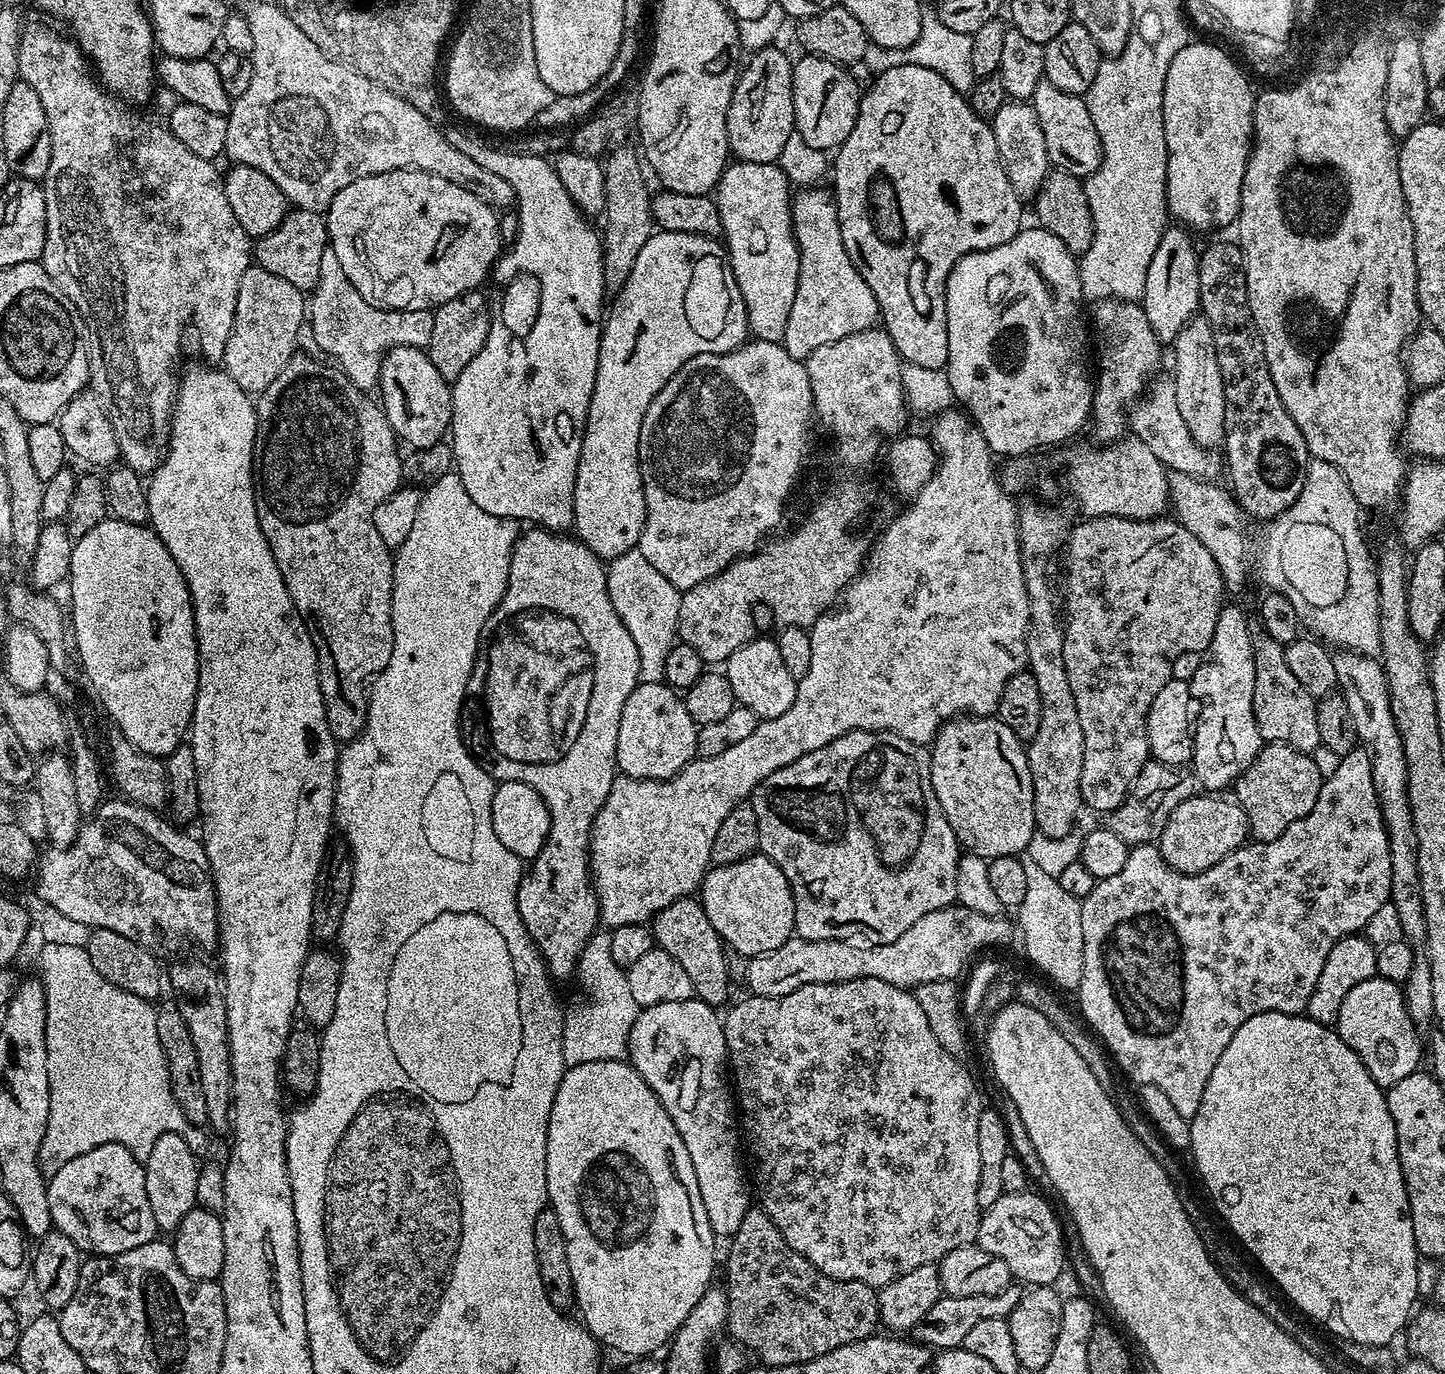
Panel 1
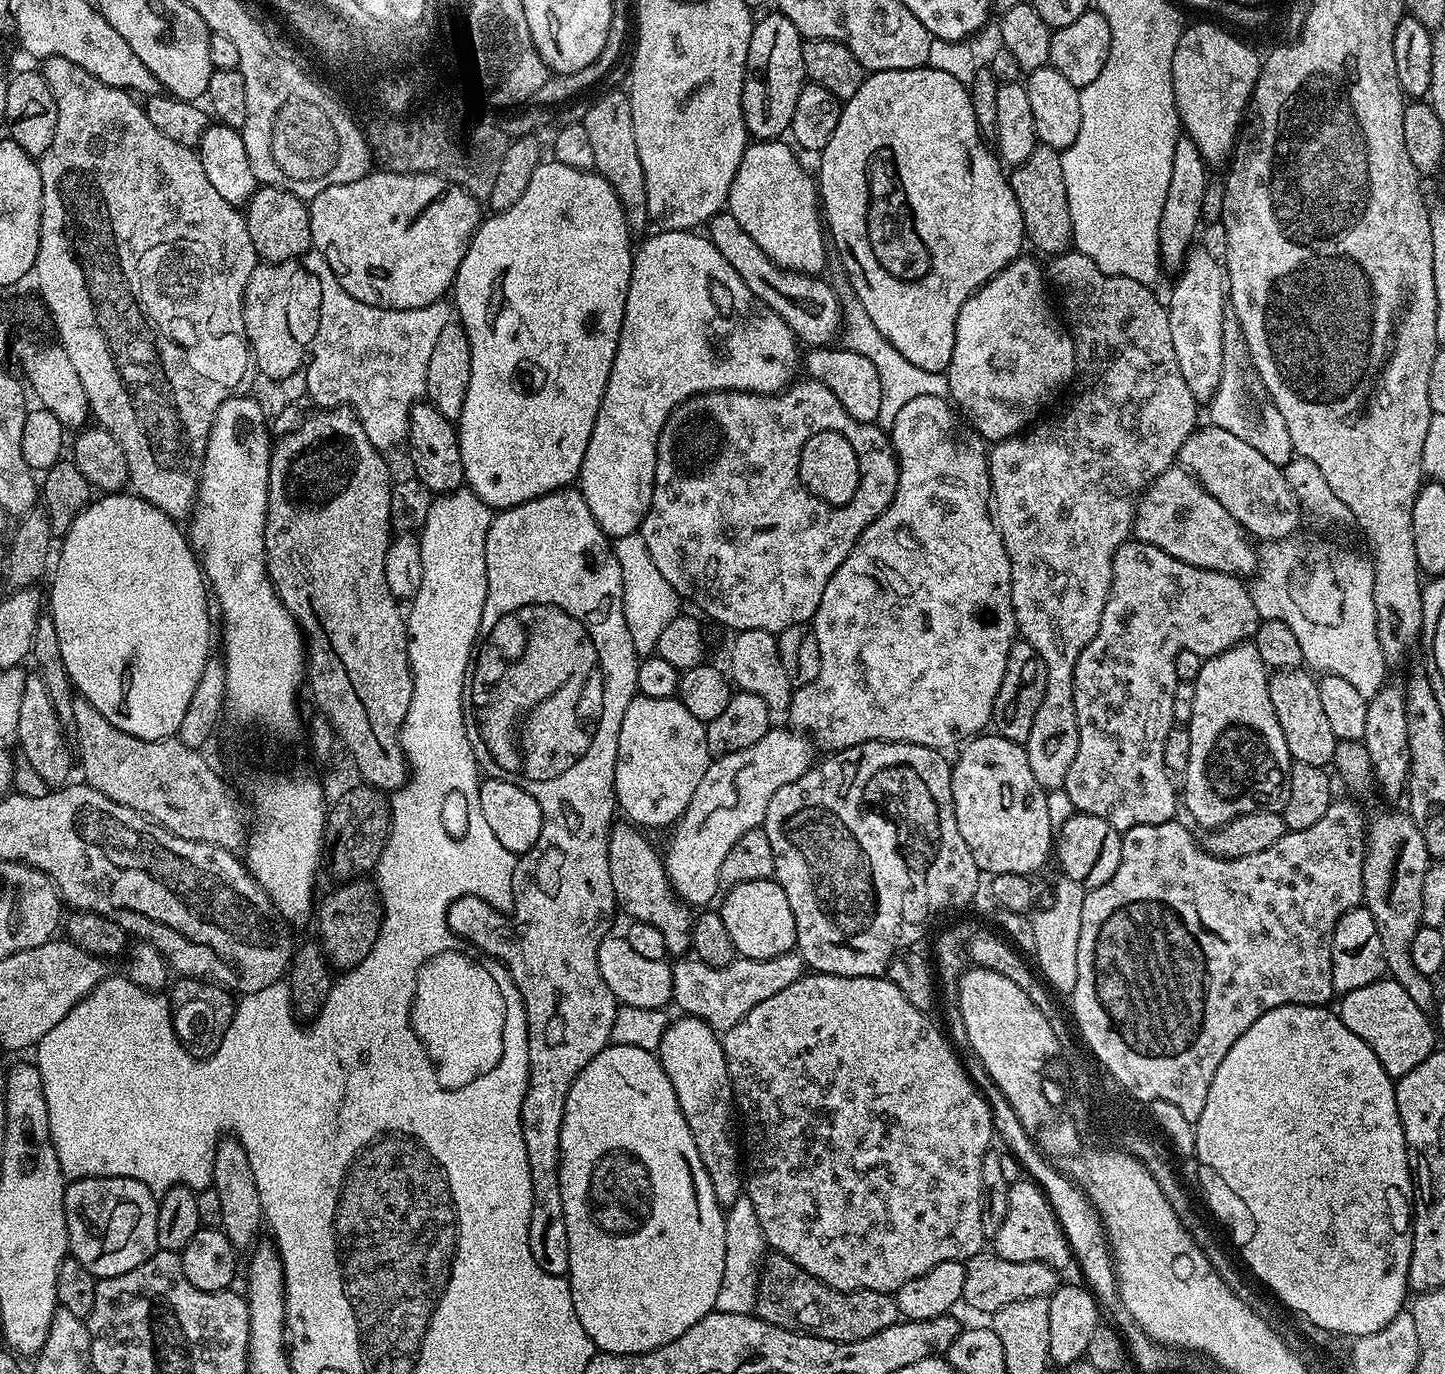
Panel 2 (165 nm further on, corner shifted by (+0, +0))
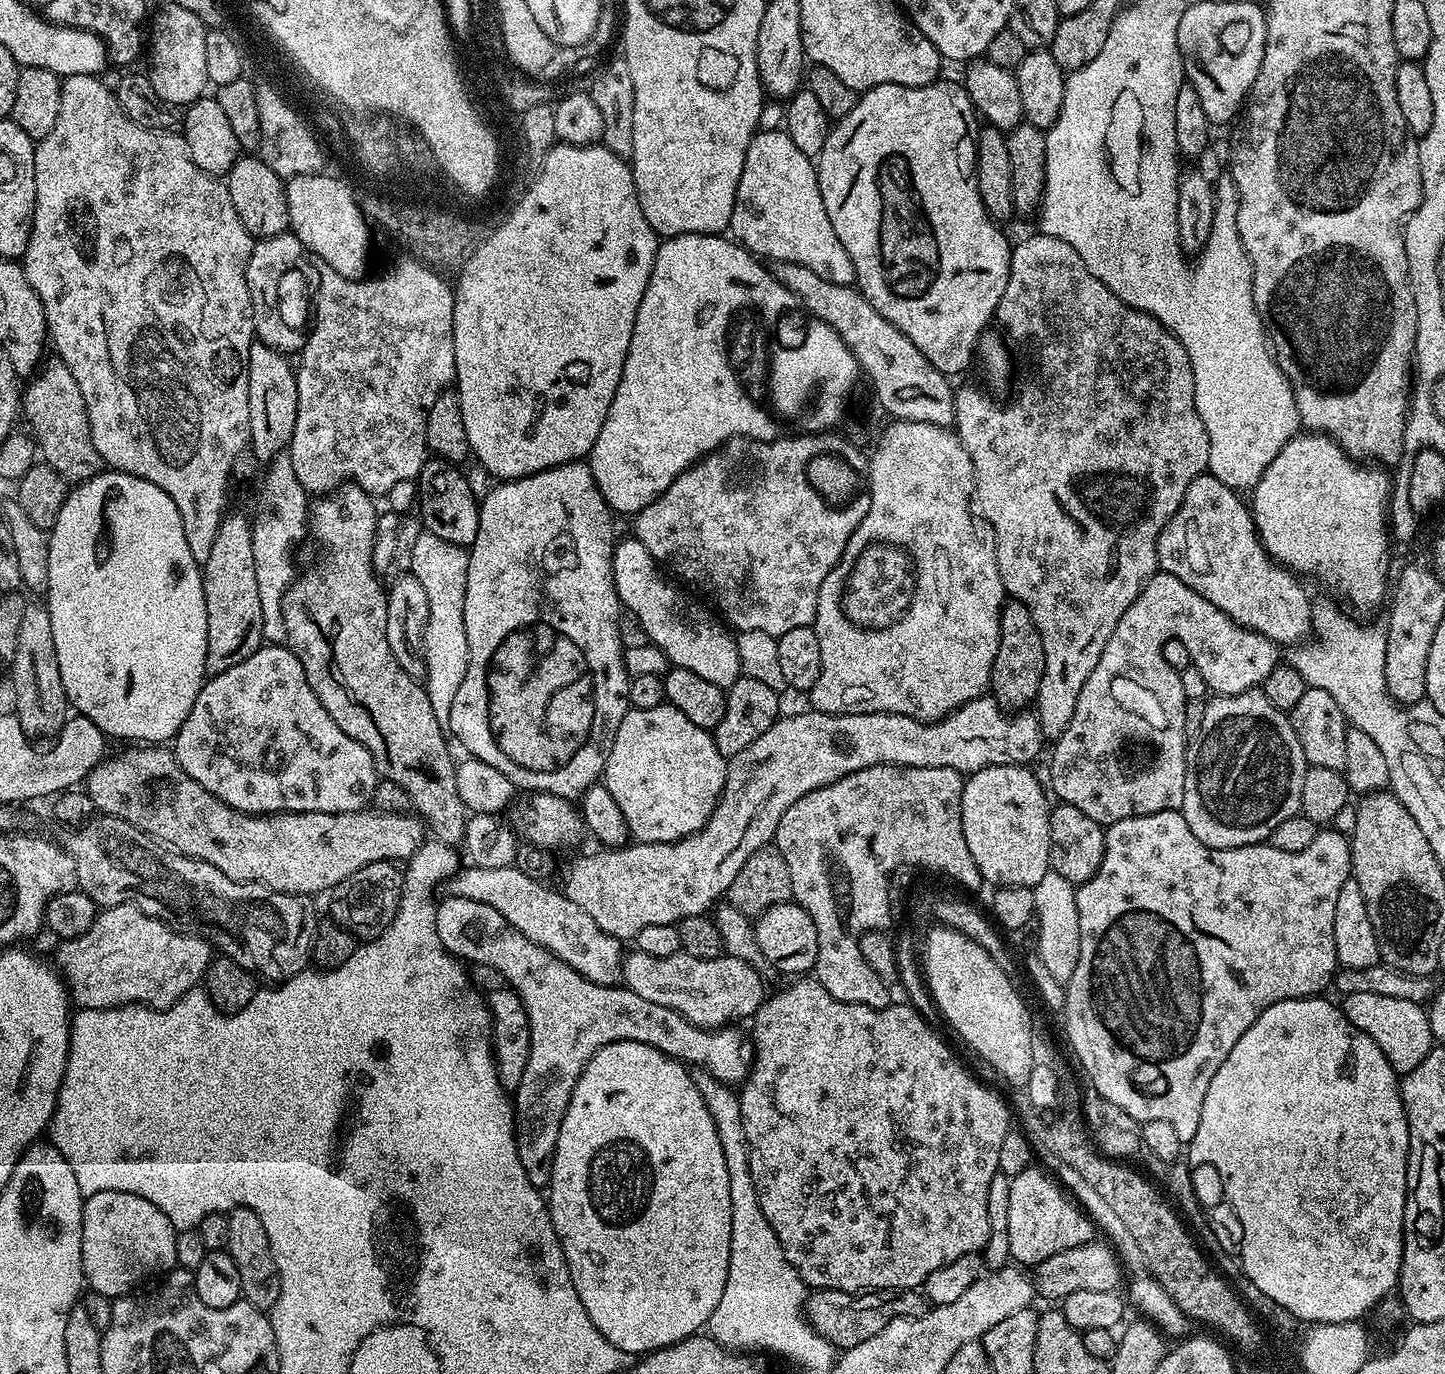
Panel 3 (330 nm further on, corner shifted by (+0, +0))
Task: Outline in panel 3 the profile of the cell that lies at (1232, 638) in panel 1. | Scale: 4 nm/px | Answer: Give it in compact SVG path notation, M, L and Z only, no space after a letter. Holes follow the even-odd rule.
M1253 690L1233 696L1213 695L1204 705L1198 734L1188 746L1186 790L1179 811L1186 818L1186 826L1194 830L1194 838L1206 846L1241 848L1244 844L1259 844L1267 841L1286 818L1300 812L1302 778L1306 778L1309 767L1298 734L1294 734L1292 729L1291 719L1270 706L1270 698L1266 698L1263 691Z

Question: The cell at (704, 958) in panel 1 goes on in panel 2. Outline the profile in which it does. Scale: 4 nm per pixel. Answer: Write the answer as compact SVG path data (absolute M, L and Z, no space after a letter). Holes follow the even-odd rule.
M631 822L613 823L608 829L608 857L610 858L610 882L614 886L619 911L632 920L650 922L662 930L668 956L680 958L689 951L694 912L675 892L664 870L661 853L647 840L645 833Z

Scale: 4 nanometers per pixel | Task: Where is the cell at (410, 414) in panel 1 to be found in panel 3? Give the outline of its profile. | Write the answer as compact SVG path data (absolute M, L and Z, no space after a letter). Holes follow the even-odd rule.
M439 458L425 460L418 477L418 519L423 531L442 538L442 542L467 549L478 534L480 505L470 490L467 475L456 468L459 467L455 463Z

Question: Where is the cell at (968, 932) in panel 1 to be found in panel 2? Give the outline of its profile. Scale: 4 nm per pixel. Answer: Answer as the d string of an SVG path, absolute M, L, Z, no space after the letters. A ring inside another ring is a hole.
M793 950L769 960L745 960L737 958L730 966L715 968L706 966L695 958L680 958L672 964L672 999L681 1013L705 1020L708 1025L723 1034L738 1021L750 1014L758 1002L786 990L805 971L806 965L799 951Z

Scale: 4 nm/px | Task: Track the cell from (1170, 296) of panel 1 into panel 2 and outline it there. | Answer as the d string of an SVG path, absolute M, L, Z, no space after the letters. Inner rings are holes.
M1177 135L1174 146L1174 162L1170 166L1170 182L1166 186L1166 202L1162 206L1160 223L1160 263L1165 273L1179 273L1184 260L1193 247L1196 227L1204 212L1204 195L1208 192L1209 165L1204 163L1198 146L1189 136Z

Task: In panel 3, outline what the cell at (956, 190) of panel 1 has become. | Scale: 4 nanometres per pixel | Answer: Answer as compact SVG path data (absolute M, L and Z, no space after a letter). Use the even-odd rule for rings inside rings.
M937 78L932 84L927 84L926 86L883 84L882 86L869 88L866 92L859 93L856 105L850 110L850 114L846 114L842 119L835 121L831 125L828 137L826 138L826 146L822 146L819 157L815 161L815 166L818 186L822 194L822 202L826 205L826 215L830 218L830 226L834 226L834 234L838 234L838 242L842 242L842 246L846 246L846 254L850 254L850 262L854 262L854 274L856 275L855 287L860 289L860 293L866 298L866 302L870 302L870 306L874 306L874 310L878 310L878 314L882 314L882 318L886 318L886 322L890 322L890 326L898 326L898 330L902 330L902 334L906 334L906 338L910 338L910 342L914 342L914 346L918 346L918 350L922 350L922 354L926 354L926 362L930 362L930 366L934 366L949 378L956 378L956 375L971 360L973 363L980 338L989 325L993 323L996 307L1002 298L1002 290L1006 290L1006 278L1010 274L1010 258L1012 257L1013 245L1011 243L1008 244L1007 238L1004 237L1004 232L1000 229L1003 227L997 221L988 217L986 214L986 206L982 206L982 198L978 194L978 182L976 181L976 134L978 131L978 123L976 124L976 120L978 121L978 113L972 107L972 99L968 97L968 91L964 89L963 83L956 81L955 84L952 80L944 79Z

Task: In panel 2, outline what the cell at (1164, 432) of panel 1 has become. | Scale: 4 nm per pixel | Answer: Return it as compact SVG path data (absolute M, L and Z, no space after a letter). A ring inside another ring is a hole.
M1215 426L1197 427L1195 432L1182 442L1178 453L1179 467L1185 468L1193 478L1240 523L1249 537L1260 542L1287 540L1300 524L1302 505L1288 484L1284 468L1274 466L1270 458L1254 450L1250 442Z

